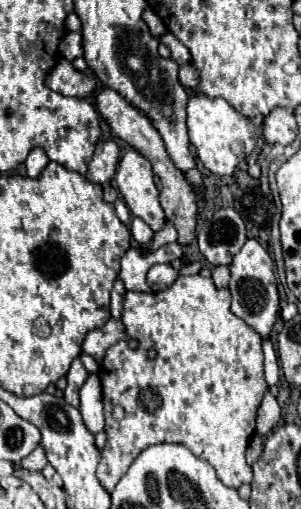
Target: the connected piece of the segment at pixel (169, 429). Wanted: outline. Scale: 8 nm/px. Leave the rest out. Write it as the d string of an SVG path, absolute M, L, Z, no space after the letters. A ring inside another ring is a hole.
M198 274L180 276L172 286L160 292L126 292L122 324L126 324L128 336L138 338L140 346L132 350L126 340L120 340L108 348L100 364L98 378L104 396L106 446L102 450L96 476L104 490L112 492L136 456L148 446L162 442L184 444L194 456L210 462L218 478L228 488L250 484L252 468L246 464L244 454L250 438L254 436L256 412L268 384L264 380L262 340L230 312L230 292L216 290L212 278L202 278ZM150 348L158 352L154 360L148 360L146 356L146 350ZM116 404L120 404L126 412L122 420L114 420L110 414Z

